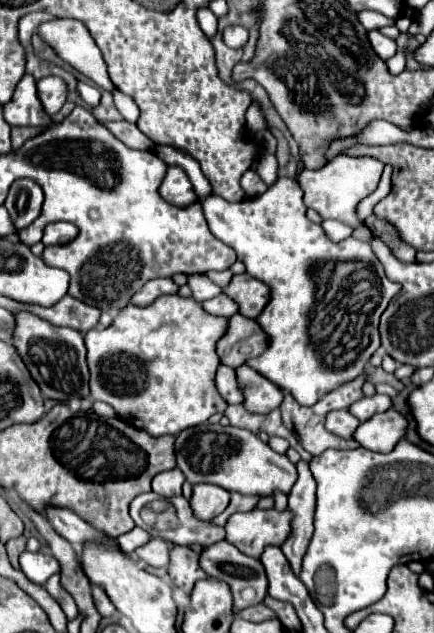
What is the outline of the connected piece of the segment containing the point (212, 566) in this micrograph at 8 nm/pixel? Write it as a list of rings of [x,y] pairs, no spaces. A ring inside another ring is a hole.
[[[219,541],[217,545],[205,547],[205,551],[201,553],[199,563],[201,563],[201,569],[209,577],[217,577],[217,579],[225,581],[231,587],[231,593],[233,593],[233,599],[235,599],[235,611],[257,605],[265,599],[265,595],[267,595],[267,577],[265,577],[265,569],[263,569],[261,561],[241,553],[229,541]]]

